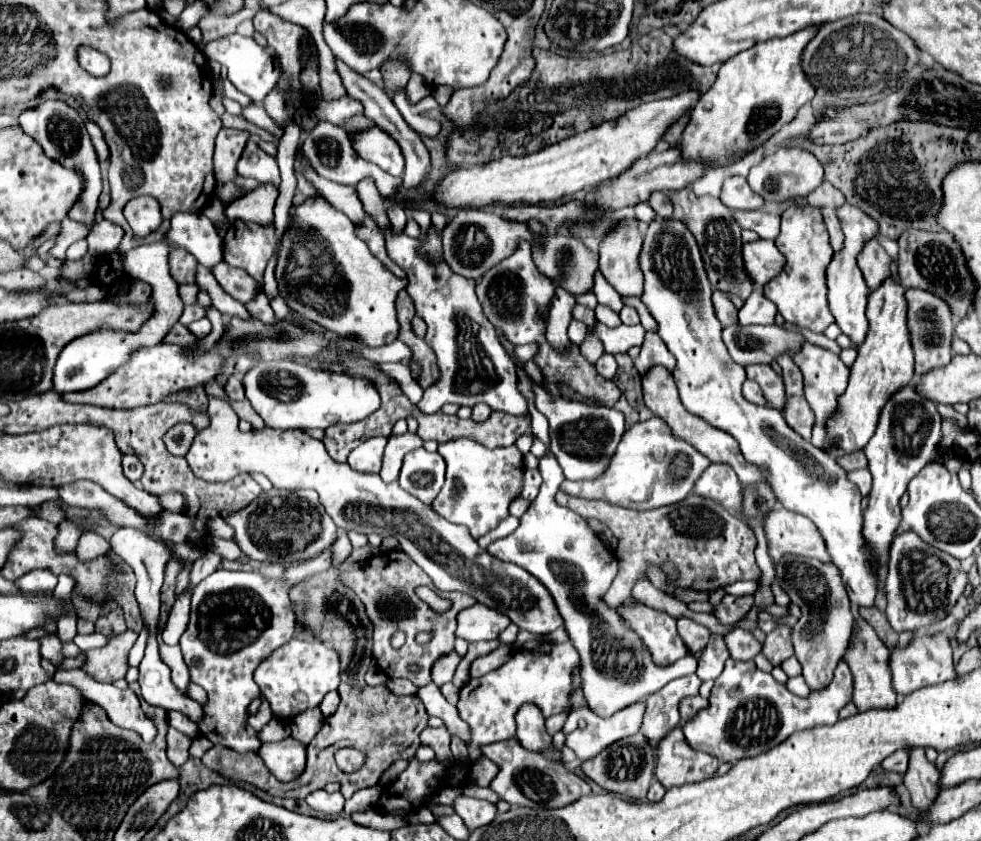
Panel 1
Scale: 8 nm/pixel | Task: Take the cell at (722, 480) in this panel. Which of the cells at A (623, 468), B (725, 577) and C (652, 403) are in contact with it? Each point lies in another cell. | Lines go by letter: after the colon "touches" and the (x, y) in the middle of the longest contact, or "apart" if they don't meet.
A: touches (699, 477)
B: touches (716, 501)
C: touches (732, 469)

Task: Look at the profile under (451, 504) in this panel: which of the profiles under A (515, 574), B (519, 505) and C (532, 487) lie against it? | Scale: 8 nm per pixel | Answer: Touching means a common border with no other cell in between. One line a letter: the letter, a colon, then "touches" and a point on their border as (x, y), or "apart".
A: touches (453, 523)
B: touches (510, 503)
C: touches (522, 482)

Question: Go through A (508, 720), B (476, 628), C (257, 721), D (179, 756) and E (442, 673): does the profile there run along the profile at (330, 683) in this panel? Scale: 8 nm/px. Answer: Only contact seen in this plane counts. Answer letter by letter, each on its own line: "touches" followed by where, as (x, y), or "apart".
A: apart
B: apart
C: touches (270, 705)
D: apart
E: apart

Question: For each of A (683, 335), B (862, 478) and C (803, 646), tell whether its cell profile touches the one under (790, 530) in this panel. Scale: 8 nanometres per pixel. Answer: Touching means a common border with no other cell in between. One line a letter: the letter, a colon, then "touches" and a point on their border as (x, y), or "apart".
A: touches (813, 524)
B: apart
C: touches (803, 556)

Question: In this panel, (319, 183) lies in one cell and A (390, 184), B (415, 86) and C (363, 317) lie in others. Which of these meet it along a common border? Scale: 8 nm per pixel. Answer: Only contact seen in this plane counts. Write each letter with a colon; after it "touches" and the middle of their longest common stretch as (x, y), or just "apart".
A: touches (320, 174)
B: apart
C: touches (338, 209)

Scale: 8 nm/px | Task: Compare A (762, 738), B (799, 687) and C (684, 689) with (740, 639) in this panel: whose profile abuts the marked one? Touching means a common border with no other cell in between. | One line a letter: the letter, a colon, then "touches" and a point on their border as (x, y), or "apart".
A: touches (740, 660)
B: apart
C: apart

